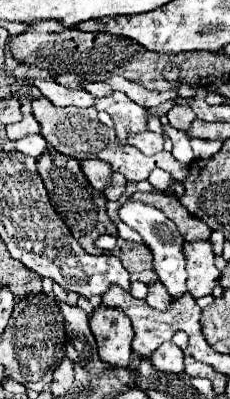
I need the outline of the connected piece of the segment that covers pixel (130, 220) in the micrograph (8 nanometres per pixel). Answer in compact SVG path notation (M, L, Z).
M127 200L119 208L119 218L127 226L131 226L145 240L145 244L149 246L149 250L153 252L155 272L157 272L159 280L163 282L163 286L169 290L169 294L173 298L177 298L177 294L187 292L187 286L185 286L185 280L187 280L187 272L185 272L185 252L181 252L185 240L179 234L177 226L161 210L157 210L157 208L149 206L149 204L143 204L143 202L133 202L133 200Z

